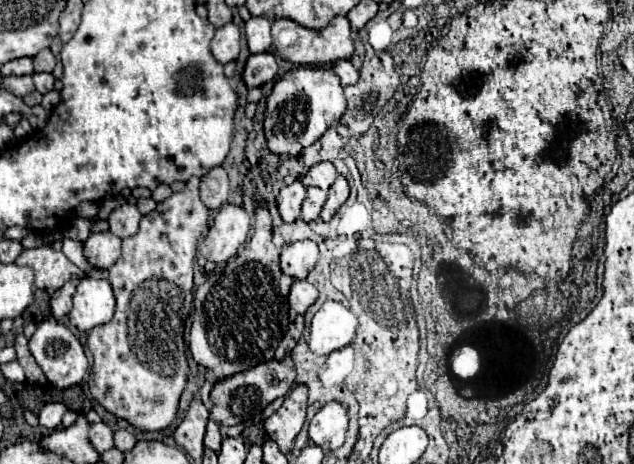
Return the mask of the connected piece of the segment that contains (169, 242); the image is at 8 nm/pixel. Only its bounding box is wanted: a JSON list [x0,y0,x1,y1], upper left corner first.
[88,178,208,432]

